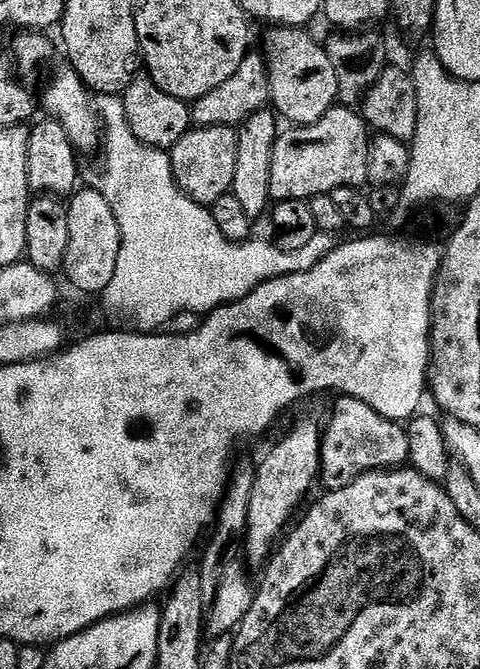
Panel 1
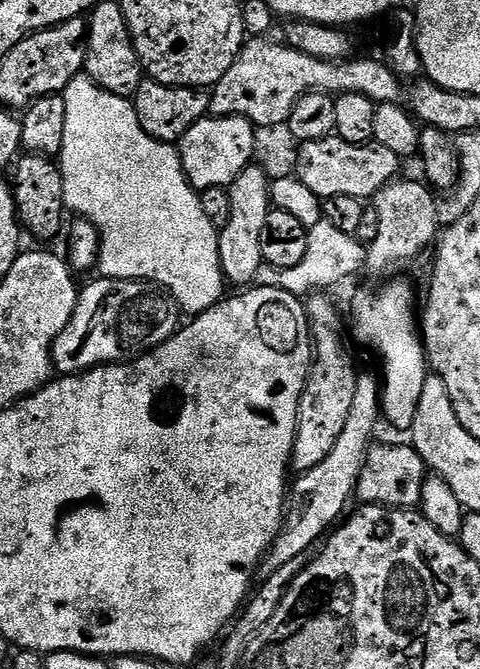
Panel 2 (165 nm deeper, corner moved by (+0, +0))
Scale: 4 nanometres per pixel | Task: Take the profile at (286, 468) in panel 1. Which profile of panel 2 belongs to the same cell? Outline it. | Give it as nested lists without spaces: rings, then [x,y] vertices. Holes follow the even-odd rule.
[[[314,292],[305,301],[309,332],[313,340],[313,361],[302,398],[299,399],[295,446],[292,448],[291,467],[300,474],[309,472],[324,462],[331,450],[334,450],[338,435],[342,434],[342,429],[346,426],[360,375],[342,340],[342,318],[327,296],[329,295],[324,292]]]

